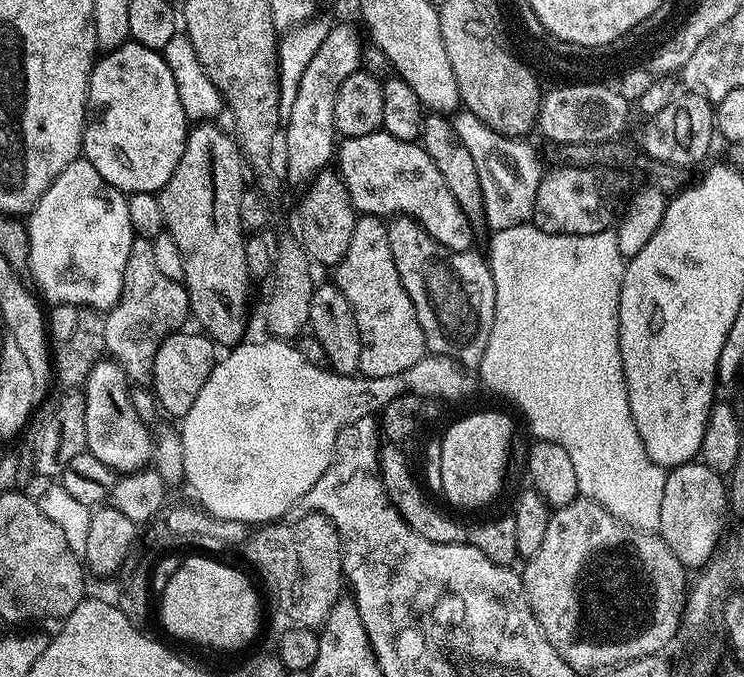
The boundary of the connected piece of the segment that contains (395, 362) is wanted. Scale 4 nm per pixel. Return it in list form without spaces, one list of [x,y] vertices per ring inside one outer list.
[[[361,215],[357,219],[350,238],[350,246],[346,246],[346,254],[340,263],[335,265],[334,272],[336,272],[334,283],[342,290],[342,294],[346,294],[346,302],[350,302],[350,306],[354,310],[354,318],[358,322],[358,334],[362,342],[360,372],[370,378],[386,378],[410,370],[410,366],[414,366],[414,362],[418,362],[426,355],[424,335],[422,326],[414,314],[410,294],[406,294],[406,290],[398,278],[398,270],[394,266],[394,254],[390,254],[388,225],[381,217]]]

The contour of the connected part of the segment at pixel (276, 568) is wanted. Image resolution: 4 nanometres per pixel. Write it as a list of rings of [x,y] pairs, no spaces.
[[[322,512],[300,514],[297,520],[292,519],[255,529],[252,560],[260,567],[260,576],[268,583],[277,606],[292,619],[289,621],[301,628],[316,630],[327,620],[330,610],[342,596],[340,584],[342,588],[345,578],[340,535]]]

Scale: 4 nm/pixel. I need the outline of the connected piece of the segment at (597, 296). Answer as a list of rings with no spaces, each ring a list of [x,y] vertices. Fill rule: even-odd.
[[[529,222],[511,226],[510,229],[498,229],[493,231],[490,237],[492,241],[488,244],[486,259],[496,287],[496,305],[494,306],[494,322],[490,326],[490,338],[486,342],[486,350],[478,365],[481,382],[490,391],[505,396],[510,403],[520,407],[520,412],[528,419],[528,428],[533,432],[536,440],[549,440],[562,446],[562,450],[566,450],[570,463],[574,466],[574,474],[578,477],[578,493],[583,499],[598,502],[598,506],[602,506],[607,512],[614,514],[614,518],[618,518],[634,529],[659,529],[666,472],[646,454],[646,446],[642,446],[642,438],[638,438],[638,426],[634,426],[634,418],[630,414],[630,402],[626,394],[626,382],[620,357],[620,319],[618,318],[620,287],[626,260],[618,250],[615,231],[609,230],[589,236],[555,236],[546,234]]]

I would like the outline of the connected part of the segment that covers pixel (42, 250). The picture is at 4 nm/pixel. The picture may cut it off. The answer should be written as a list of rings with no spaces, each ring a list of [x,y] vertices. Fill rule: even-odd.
[[[78,158],[54,178],[54,182],[42,194],[26,220],[26,268],[36,279],[39,295],[49,305],[75,304],[80,308],[94,308],[107,313],[122,294],[122,282],[126,274],[126,258],[130,258],[130,246],[134,233],[130,226],[128,196],[119,192],[90,162]]]

